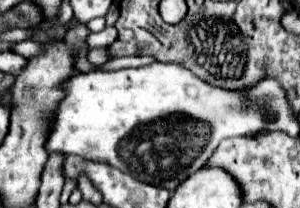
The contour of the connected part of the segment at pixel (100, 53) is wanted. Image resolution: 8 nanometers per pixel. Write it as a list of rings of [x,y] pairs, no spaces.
[[[92,48],[90,54],[88,54],[88,60],[92,64],[96,64],[96,66],[102,66],[102,64],[106,64],[112,58],[108,56],[108,48]]]

